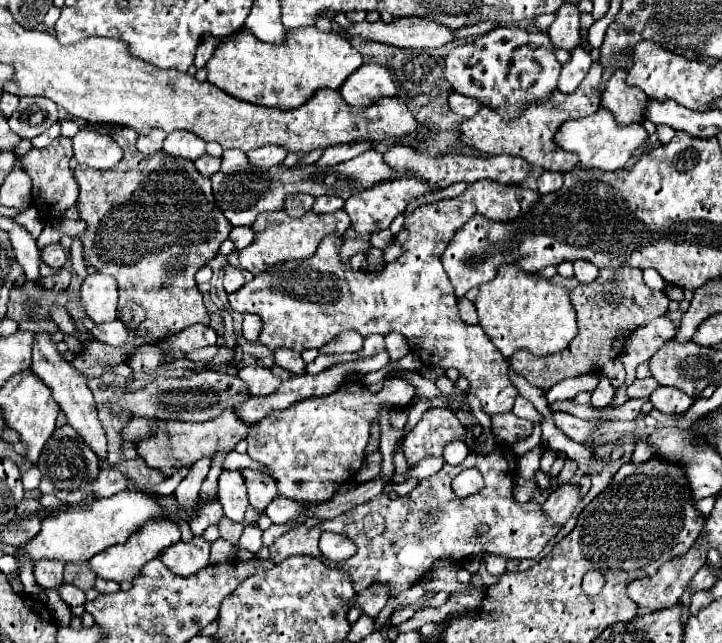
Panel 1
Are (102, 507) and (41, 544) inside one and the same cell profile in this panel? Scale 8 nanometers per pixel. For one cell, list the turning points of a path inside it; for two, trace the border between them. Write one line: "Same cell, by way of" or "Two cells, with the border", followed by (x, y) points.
Same cell, by way of (43, 550)

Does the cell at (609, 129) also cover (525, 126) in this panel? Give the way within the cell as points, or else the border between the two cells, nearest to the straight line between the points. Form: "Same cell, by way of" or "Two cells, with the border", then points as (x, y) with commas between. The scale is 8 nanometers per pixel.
Two cells, with the border (580, 163), (577, 154), (557, 146), (557, 143), (553, 140), (554, 135), (563, 122), (590, 116), (593, 112), (597, 112), (600, 107)

